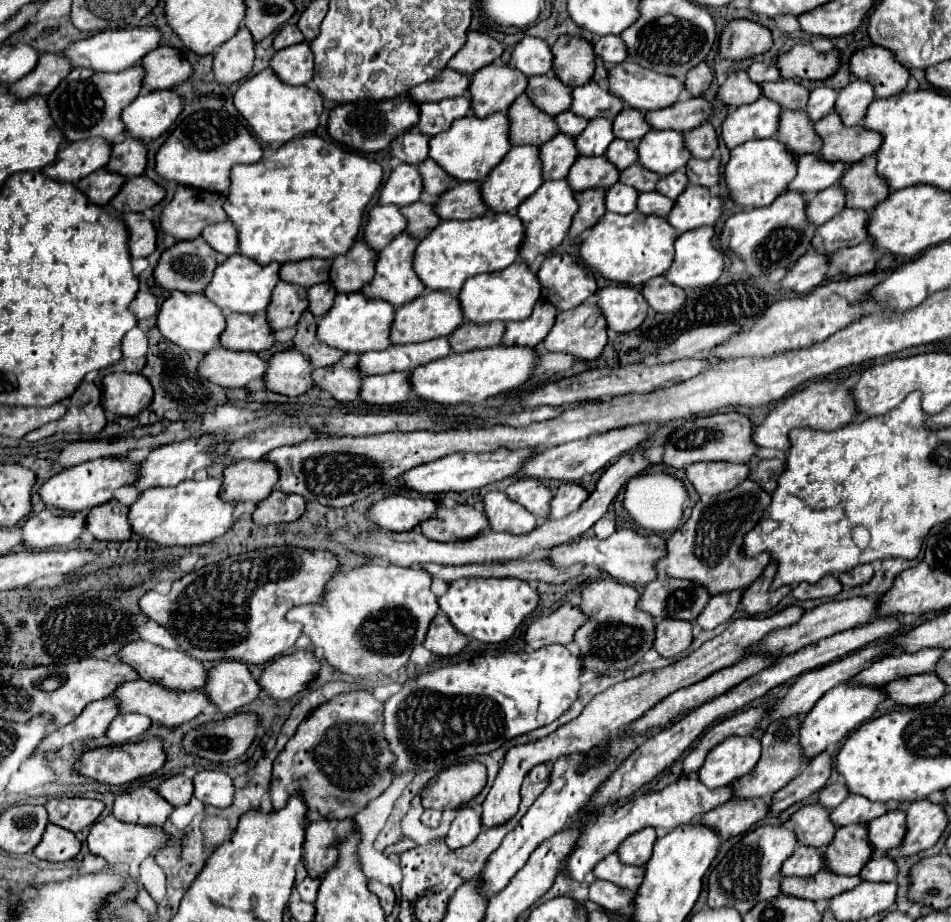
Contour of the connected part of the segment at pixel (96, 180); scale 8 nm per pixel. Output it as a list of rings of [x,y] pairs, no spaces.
[[[100,168],[86,178],[82,178],[76,186],[98,206],[106,206],[122,188],[126,178],[122,174],[114,174],[106,168]]]

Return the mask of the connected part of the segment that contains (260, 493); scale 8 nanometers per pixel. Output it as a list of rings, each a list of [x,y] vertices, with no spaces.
[[[262,458],[256,462],[232,462],[224,470],[222,498],[230,502],[260,502],[270,496],[278,478],[276,466]]]

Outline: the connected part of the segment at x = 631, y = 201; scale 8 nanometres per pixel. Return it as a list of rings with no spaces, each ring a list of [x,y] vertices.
[[[618,182],[606,192],[606,208],[616,214],[630,214],[636,210],[636,198],[638,192],[634,188]]]

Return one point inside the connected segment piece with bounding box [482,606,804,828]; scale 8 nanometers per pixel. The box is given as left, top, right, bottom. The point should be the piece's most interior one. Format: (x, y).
(619, 706)

